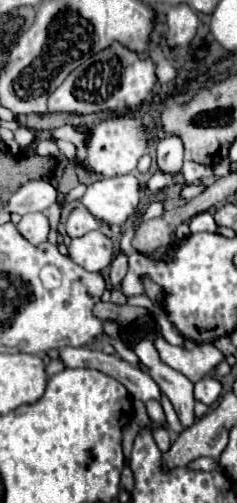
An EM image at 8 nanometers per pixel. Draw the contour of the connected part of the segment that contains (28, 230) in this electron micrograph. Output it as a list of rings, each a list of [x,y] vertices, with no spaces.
[[[41,212],[35,214],[25,214],[21,222],[17,224],[17,230],[31,242],[31,244],[41,244],[47,240],[49,234],[49,222],[47,216]]]

